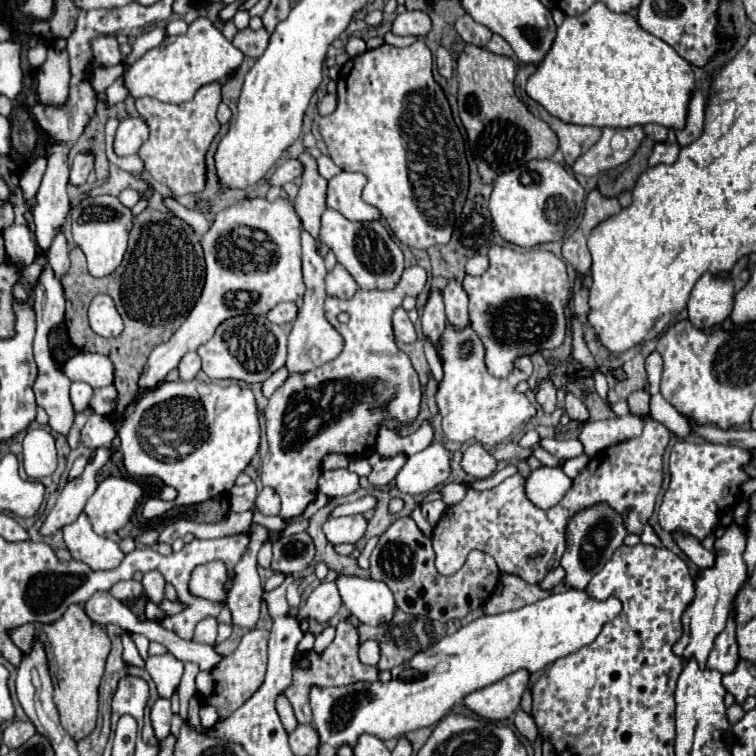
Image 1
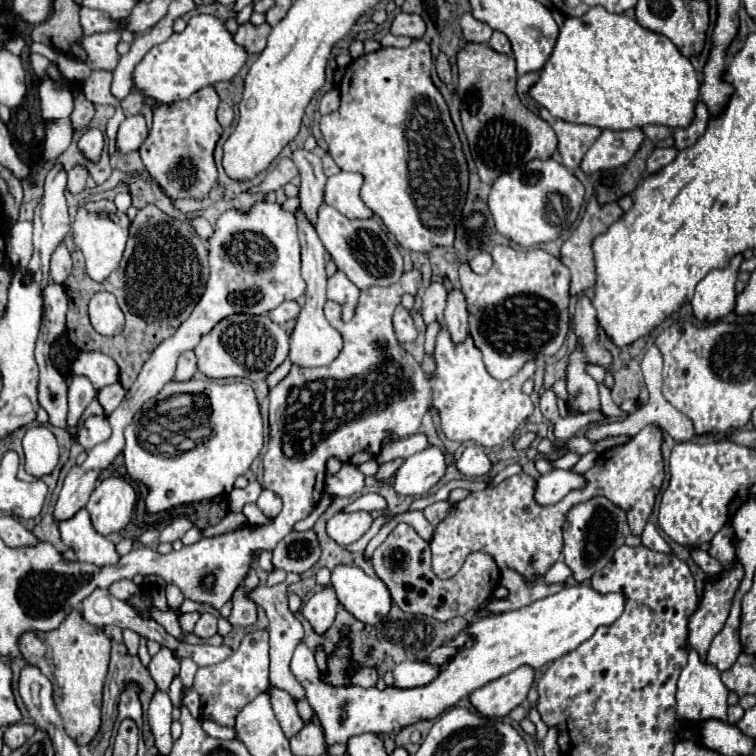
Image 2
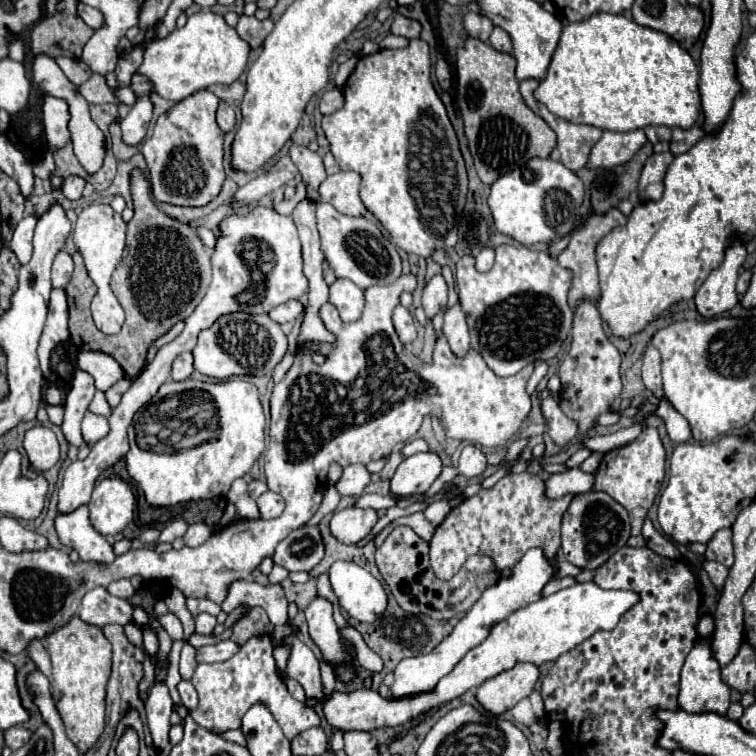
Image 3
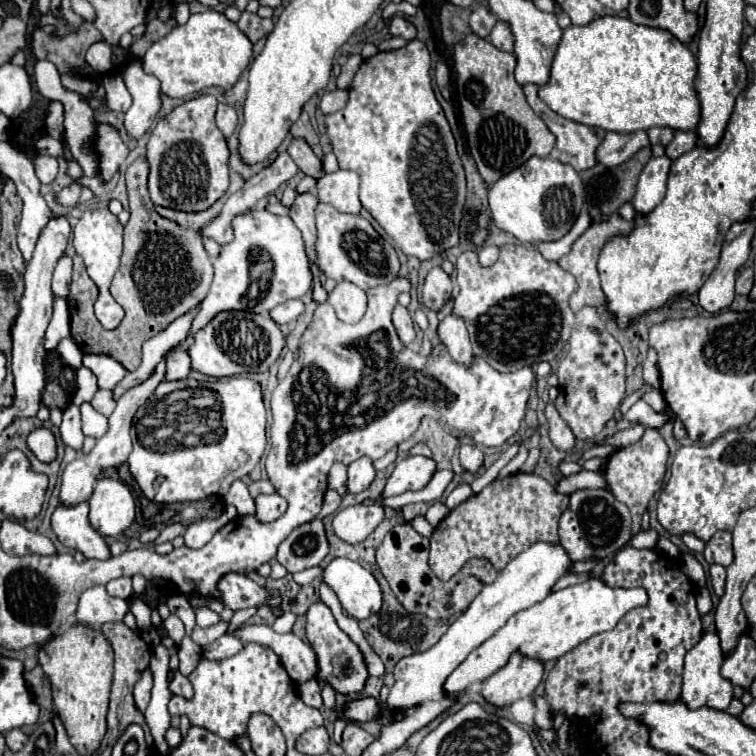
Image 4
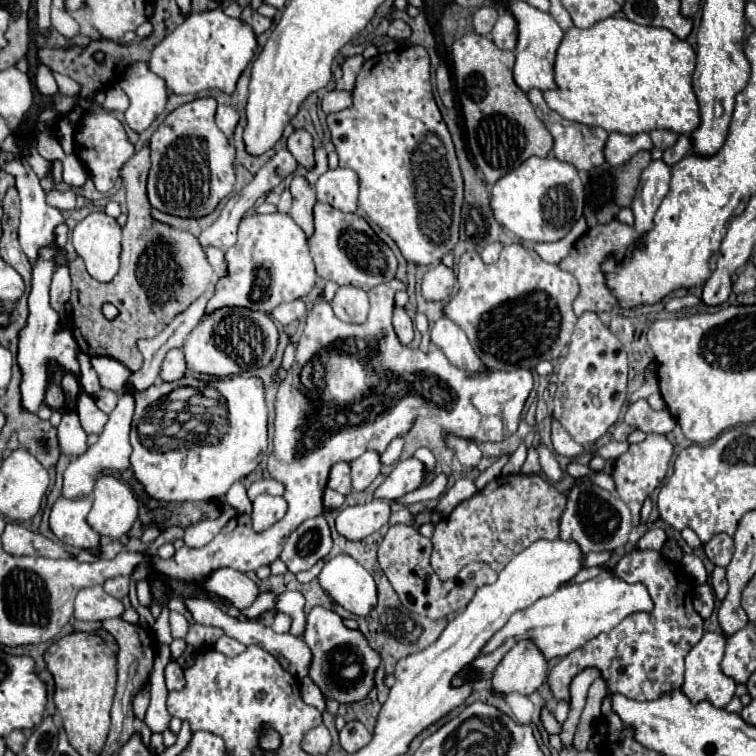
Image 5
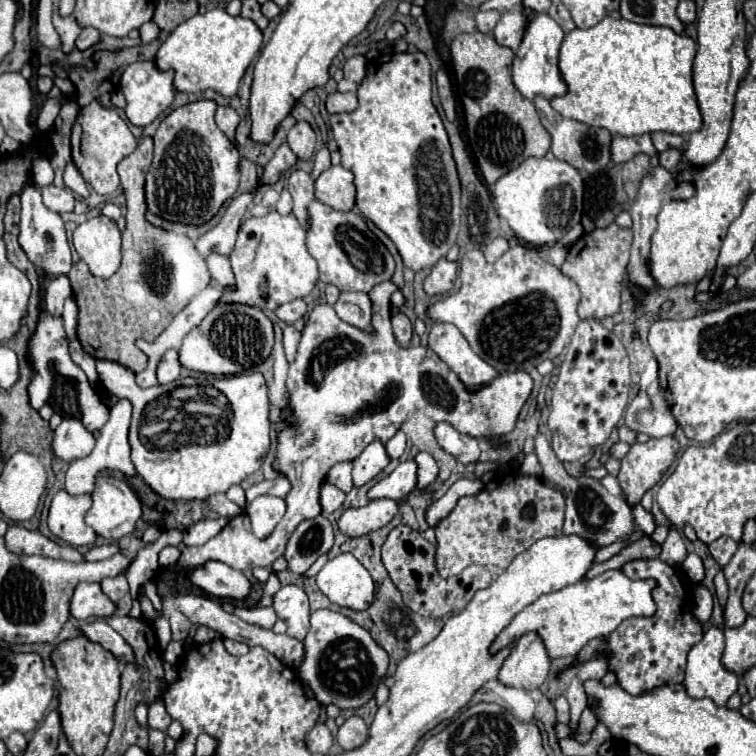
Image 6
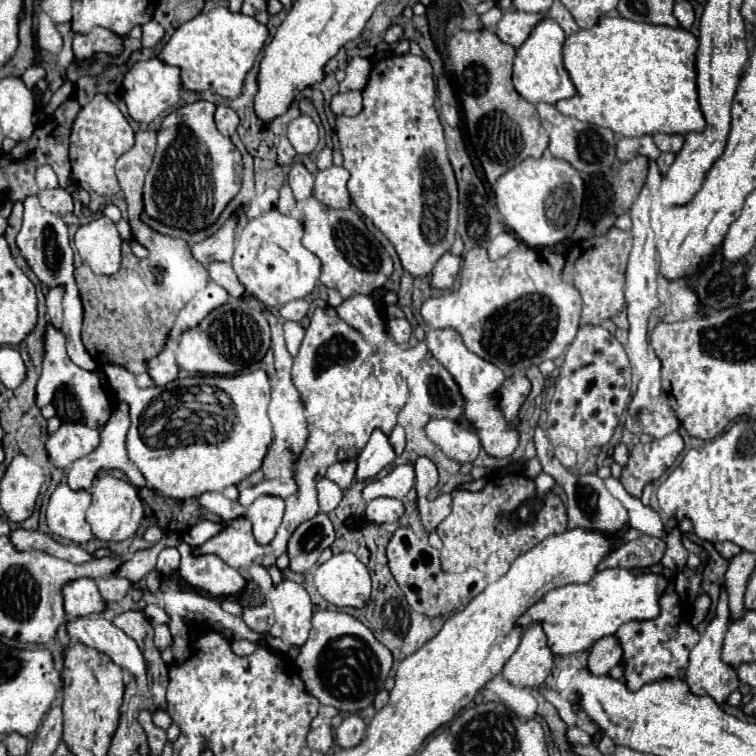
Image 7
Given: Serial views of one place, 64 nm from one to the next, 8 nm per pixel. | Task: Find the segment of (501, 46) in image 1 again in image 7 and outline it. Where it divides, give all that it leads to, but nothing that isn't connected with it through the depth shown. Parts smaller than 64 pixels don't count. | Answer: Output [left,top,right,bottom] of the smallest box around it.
[496,10,544,48]

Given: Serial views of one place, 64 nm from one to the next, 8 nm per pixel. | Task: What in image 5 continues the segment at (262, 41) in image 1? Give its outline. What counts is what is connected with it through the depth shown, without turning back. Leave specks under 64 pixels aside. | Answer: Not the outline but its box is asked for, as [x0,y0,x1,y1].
[240,6,272,36]

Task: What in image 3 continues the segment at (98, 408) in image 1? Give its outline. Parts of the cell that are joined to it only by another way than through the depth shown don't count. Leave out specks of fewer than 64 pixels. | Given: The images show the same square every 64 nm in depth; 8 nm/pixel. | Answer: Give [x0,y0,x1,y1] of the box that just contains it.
[104,380,134,408]

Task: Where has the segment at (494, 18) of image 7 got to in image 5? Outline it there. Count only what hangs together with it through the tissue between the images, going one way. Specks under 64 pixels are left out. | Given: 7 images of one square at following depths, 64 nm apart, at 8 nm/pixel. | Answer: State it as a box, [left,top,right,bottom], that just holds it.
[472,6,498,36]

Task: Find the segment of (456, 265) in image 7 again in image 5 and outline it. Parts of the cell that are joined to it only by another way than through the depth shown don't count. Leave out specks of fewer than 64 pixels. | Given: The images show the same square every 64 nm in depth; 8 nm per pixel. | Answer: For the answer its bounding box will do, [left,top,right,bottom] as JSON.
[422,264,454,302]

